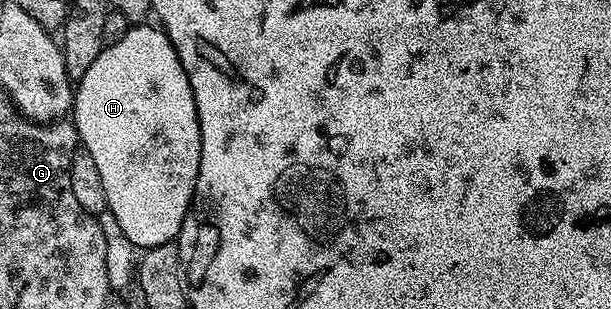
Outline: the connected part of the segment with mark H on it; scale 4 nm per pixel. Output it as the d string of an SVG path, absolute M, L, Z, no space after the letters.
M147 22L136 23L128 27L125 38L121 38L121 42L104 46L101 54L97 54L93 66L85 70L85 74L77 82L77 87L73 92L73 123L79 132L82 151L93 157L93 163L101 174L101 186L105 186L107 211L113 214L113 218L117 218L121 230L125 230L125 238L129 238L129 242L139 250L170 244L178 237L179 231L183 229L187 212L191 209L191 199L195 196L195 183L201 162L201 126L197 114L197 102L193 98L193 86L189 86L189 78L181 66L181 58L166 32L162 27L150 28L149 25L150 23Z

